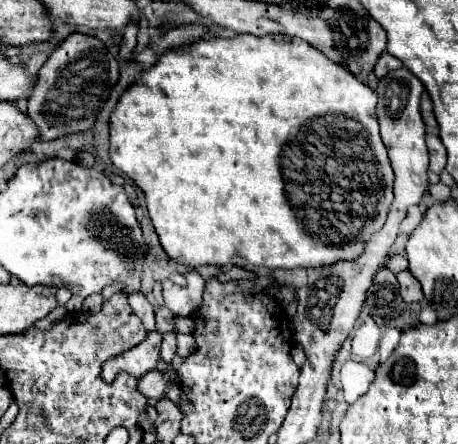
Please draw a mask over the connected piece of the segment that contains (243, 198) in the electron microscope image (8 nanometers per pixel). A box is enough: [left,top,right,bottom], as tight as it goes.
[110,33,394,269]

